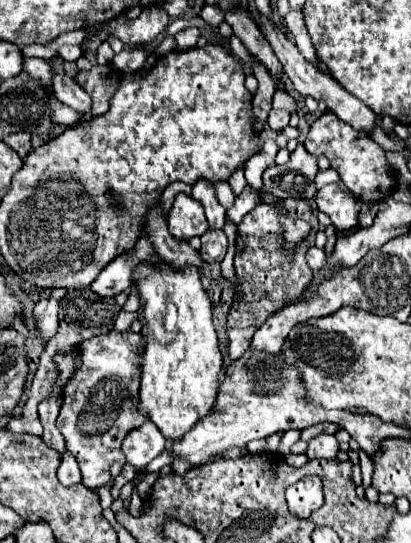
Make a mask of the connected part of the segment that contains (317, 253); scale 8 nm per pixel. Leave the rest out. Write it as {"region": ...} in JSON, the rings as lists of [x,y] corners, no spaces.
{"region":[[[311,246],[311,248],[307,250],[305,258],[307,258],[307,264],[309,264],[313,270],[317,270],[319,266],[323,266],[323,264],[325,264],[325,258],[327,258],[327,254],[325,254],[321,248],[317,248],[317,246]]]}

